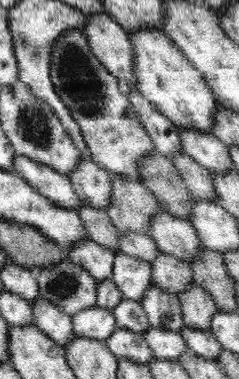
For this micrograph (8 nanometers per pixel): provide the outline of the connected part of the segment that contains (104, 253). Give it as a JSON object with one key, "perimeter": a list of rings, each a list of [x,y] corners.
{"perimeter":[[[83,239],[67,248],[71,262],[83,267],[98,281],[113,276],[115,252],[107,249],[91,239]]]}

